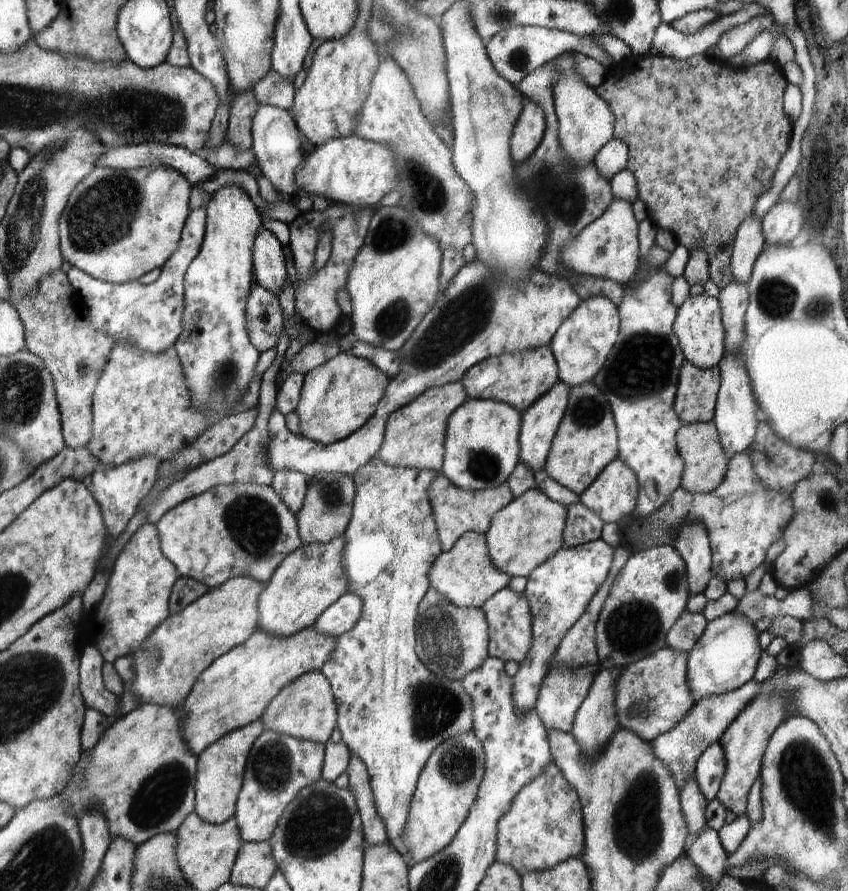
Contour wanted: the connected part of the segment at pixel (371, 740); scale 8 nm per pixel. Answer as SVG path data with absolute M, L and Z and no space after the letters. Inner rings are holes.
M375 457L352 476L355 500L350 523L343 535L342 566L348 582L346 590L360 598L362 612L352 629L336 638L330 658L320 668L332 688L338 708L337 728L342 741L351 754L364 762L370 776L376 810L384 820L389 843L398 850L406 865L412 856L402 842L402 828L406 826L417 780L428 758L448 738L474 730L472 700L461 682L436 678L415 654L418 606L430 589L428 570L442 553L428 500L428 486L439 474L434 470L388 466Z

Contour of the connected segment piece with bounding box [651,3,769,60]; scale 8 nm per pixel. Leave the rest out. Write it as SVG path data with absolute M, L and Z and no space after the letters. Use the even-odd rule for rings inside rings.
M748 4L742 10L718 16L718 20L704 30L698 30L696 34L682 34L674 30L672 26L660 22L660 26L654 32L653 47L651 53L679 60L688 60L694 54L706 53L711 46L716 46L723 32L731 27L746 24L750 18L766 16L768 8L762 8L760 4Z

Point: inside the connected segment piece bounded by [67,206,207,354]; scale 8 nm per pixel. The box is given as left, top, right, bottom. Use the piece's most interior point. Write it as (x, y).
(149, 316)

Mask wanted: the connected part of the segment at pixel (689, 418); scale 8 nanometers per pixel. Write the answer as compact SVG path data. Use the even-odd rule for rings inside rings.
M689 361L682 364L674 412L682 424L712 422L720 388L719 366L700 369Z

